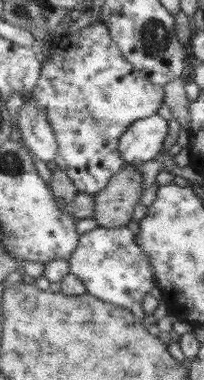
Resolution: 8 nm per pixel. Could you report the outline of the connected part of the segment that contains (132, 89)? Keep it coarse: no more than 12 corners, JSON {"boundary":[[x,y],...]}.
{"boundary":[[93,22],[57,35],[22,94],[55,167],[93,195],[163,88]]}

